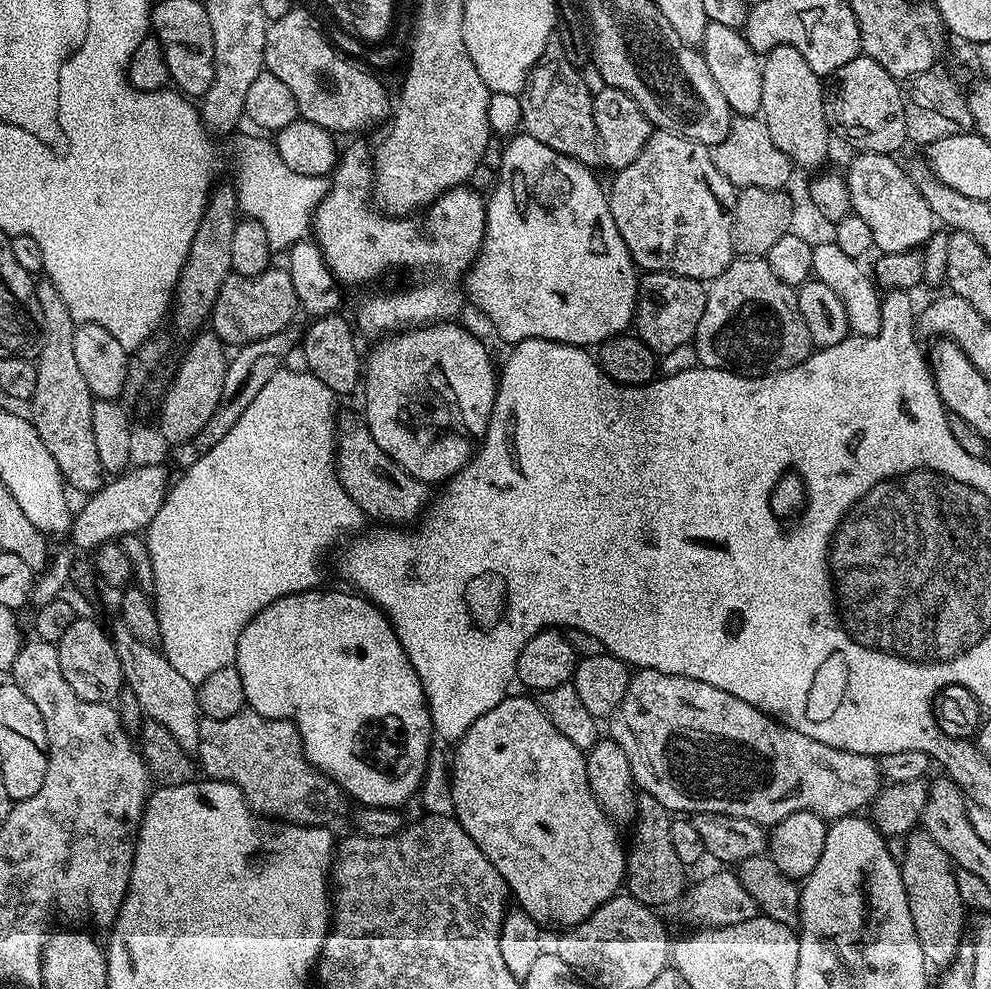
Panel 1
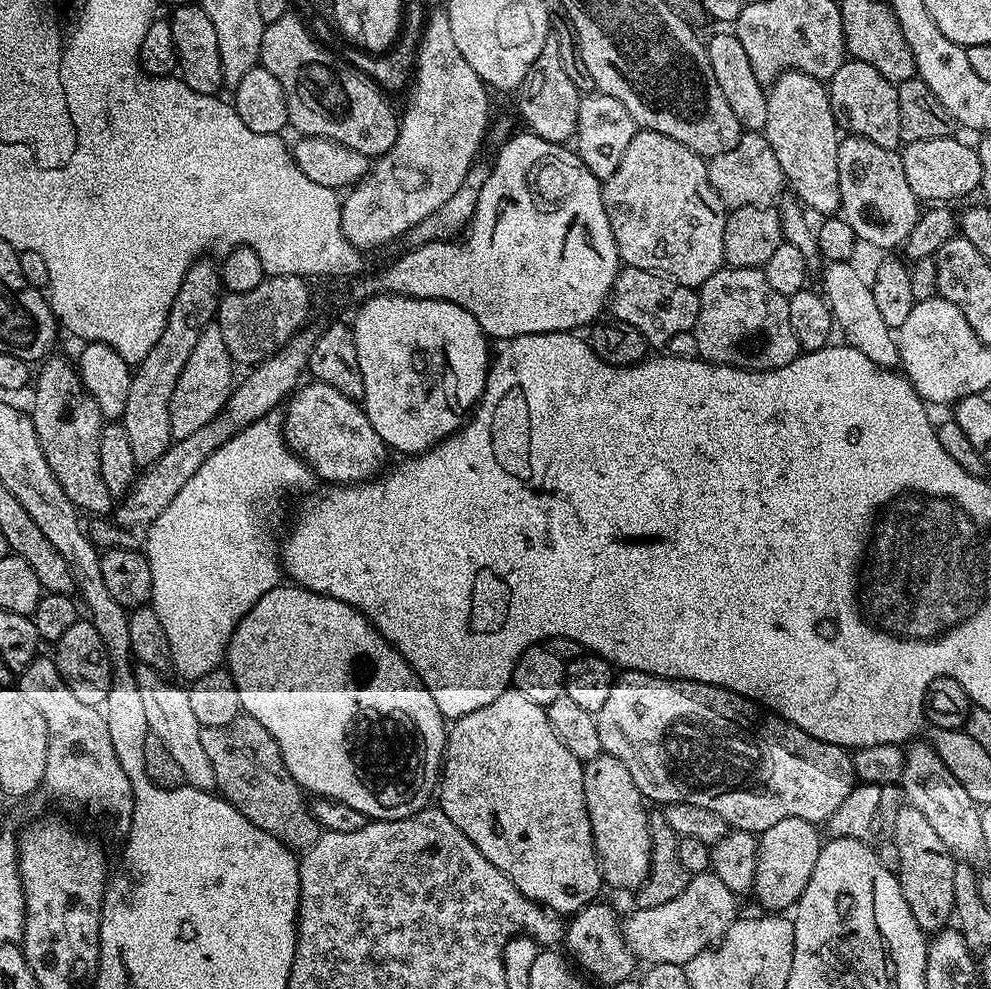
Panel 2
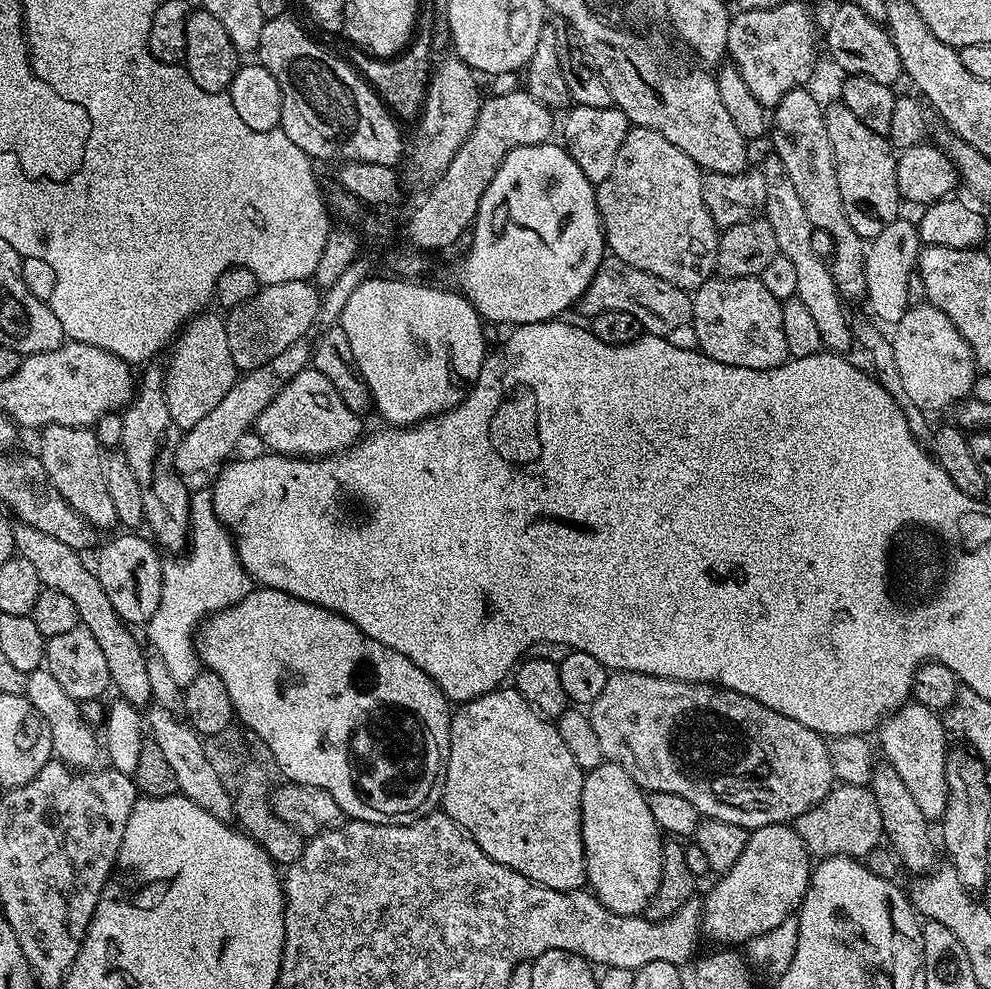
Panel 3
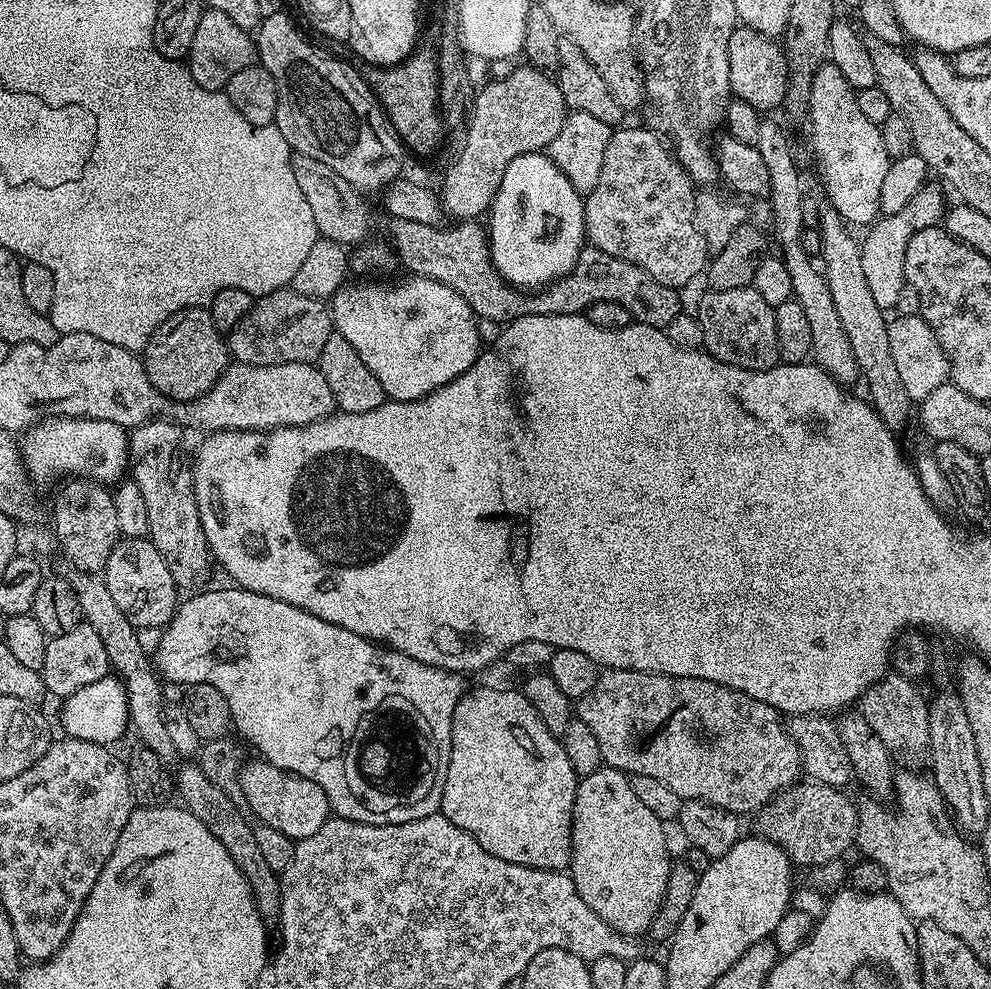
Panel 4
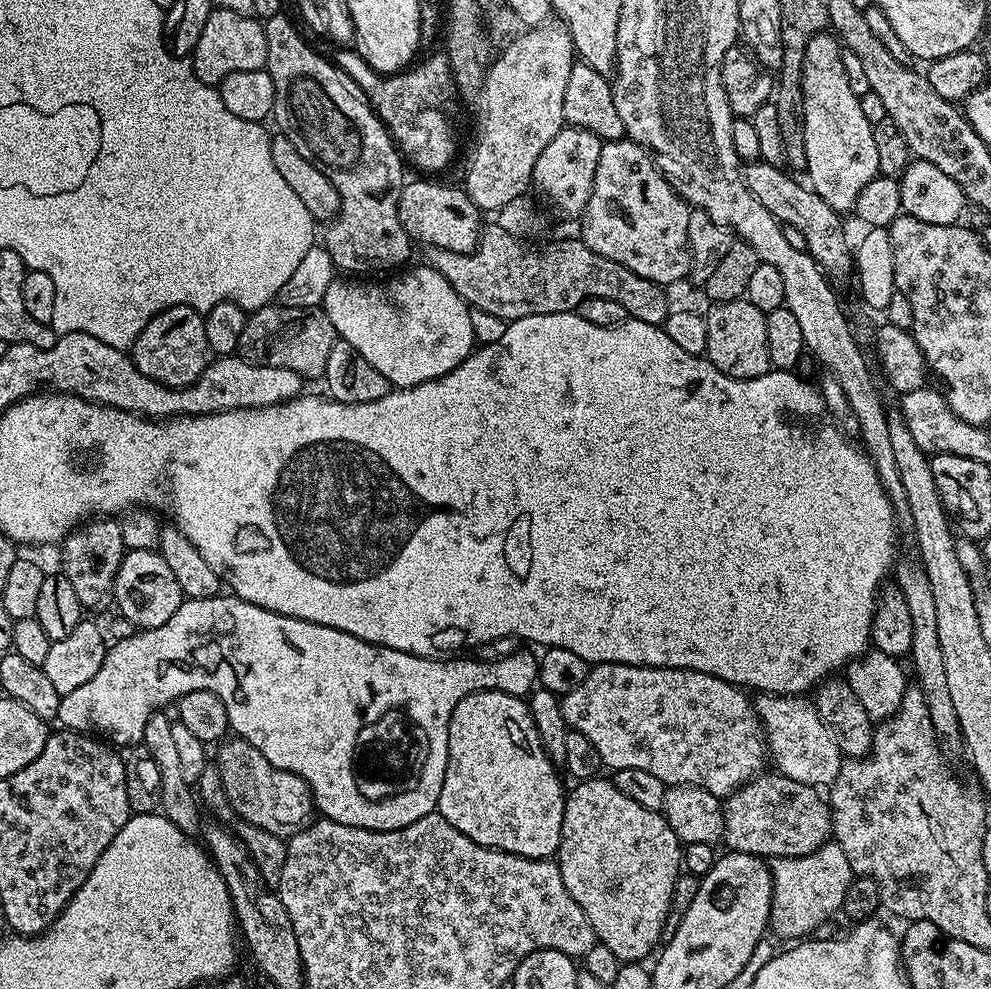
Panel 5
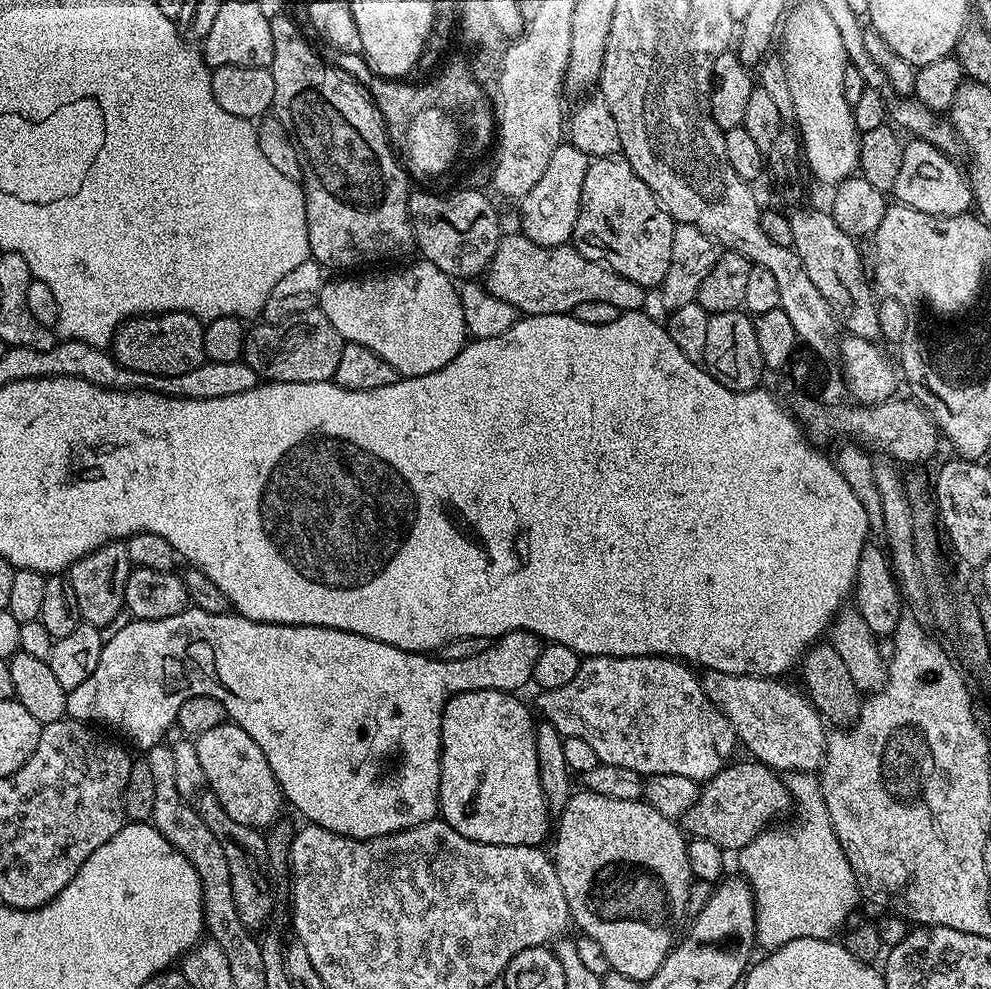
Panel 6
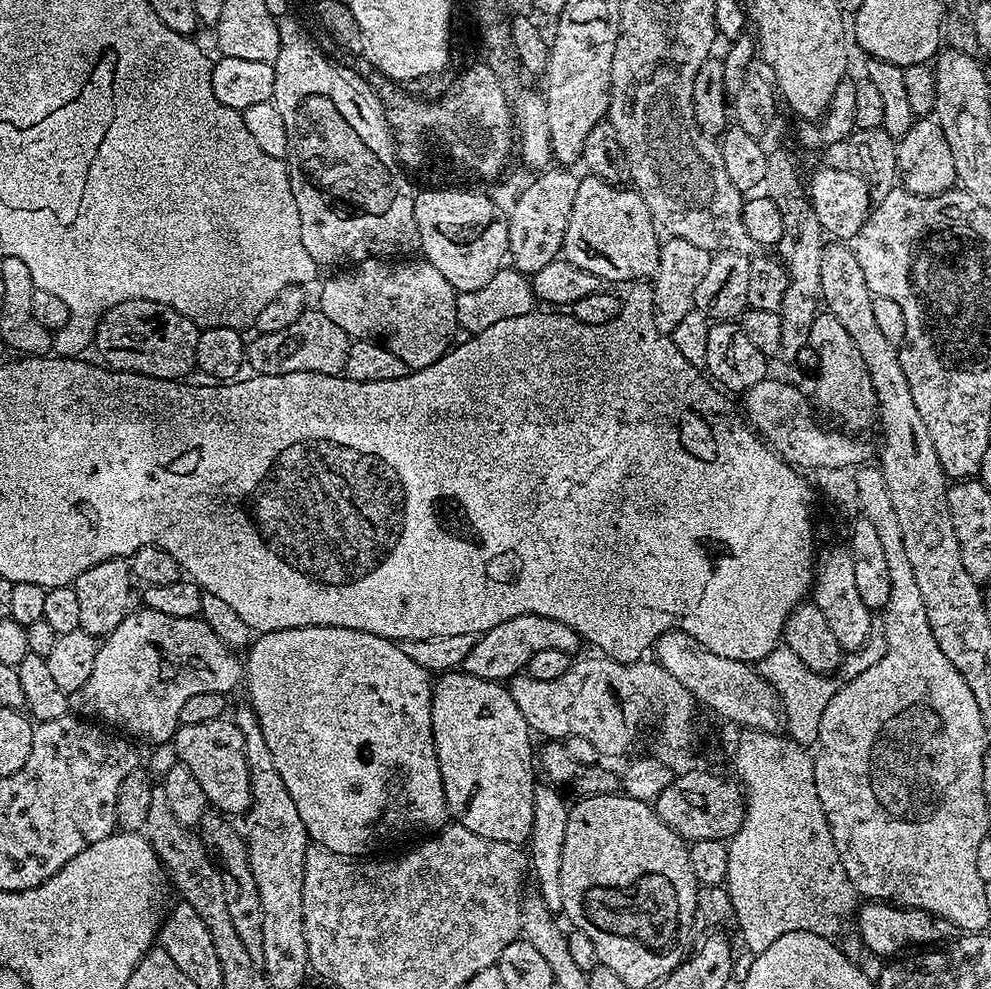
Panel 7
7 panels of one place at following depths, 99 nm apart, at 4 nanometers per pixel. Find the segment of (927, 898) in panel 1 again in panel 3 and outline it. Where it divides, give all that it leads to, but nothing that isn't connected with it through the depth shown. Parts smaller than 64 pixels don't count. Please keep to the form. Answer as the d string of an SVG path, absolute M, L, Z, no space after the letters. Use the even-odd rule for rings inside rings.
M886 762L877 763L872 770L870 787L874 802L878 802L878 814L882 814L884 836L896 859L905 869L908 867L915 874L927 873L933 867L932 859L936 856L936 848L938 852L938 844L937 841L936 844L932 841L932 832L928 829L931 828L930 822L924 817L922 810L918 810L918 802L914 802L914 797L902 782L898 770L894 770L894 766Z

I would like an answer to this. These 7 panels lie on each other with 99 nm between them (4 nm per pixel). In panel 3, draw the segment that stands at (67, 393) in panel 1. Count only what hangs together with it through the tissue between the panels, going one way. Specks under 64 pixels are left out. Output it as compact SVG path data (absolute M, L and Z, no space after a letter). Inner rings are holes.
M50 424L39 433L40 450L38 457L48 481L52 484L62 498L73 508L81 518L86 519L99 530L117 527L114 514L114 502L106 490L104 477L105 457L100 457L102 440L95 436L92 428L75 428L74 426L58 426Z

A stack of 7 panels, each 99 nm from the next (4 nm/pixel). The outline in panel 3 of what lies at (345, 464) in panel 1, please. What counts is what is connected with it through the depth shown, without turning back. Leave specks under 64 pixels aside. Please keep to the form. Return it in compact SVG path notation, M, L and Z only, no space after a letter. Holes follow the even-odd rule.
M309 366L283 384L280 393L258 414L254 434L273 453L315 458L345 452L365 435L364 423L342 402L334 385L318 369Z

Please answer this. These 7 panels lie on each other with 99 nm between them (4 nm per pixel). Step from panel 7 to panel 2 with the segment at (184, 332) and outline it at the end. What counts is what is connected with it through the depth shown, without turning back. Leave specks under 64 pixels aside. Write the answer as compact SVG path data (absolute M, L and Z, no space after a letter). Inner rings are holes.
M215 326L205 328L170 398L170 426L173 441L190 437L190 434L206 426L215 416L219 415L233 392L232 368L234 369L234 361L226 350L222 330Z

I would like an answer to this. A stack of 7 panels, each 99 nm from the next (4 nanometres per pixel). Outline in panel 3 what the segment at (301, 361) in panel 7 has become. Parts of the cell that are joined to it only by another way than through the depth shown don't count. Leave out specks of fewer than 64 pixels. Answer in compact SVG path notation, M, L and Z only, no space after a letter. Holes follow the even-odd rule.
M295 280L294 282L278 282L266 284L261 287L254 298L242 302L237 308L227 313L224 325L226 326L226 339L230 342L230 358L234 358L237 369L241 373L248 373L264 364L270 363L287 347L294 346L305 339L311 328L317 327L316 315L320 309L321 293L315 283L308 280Z

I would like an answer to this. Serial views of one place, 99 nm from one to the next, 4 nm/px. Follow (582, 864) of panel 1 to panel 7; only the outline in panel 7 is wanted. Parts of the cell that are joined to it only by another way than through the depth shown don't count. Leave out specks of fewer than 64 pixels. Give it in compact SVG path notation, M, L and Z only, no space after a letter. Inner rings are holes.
M463 670L443 673L432 686L430 718L449 817L455 823L466 826L466 830L482 834L482 838L523 845L532 832L538 772L534 767L534 748L532 752L533 733L507 687L503 683L484 680L479 674Z

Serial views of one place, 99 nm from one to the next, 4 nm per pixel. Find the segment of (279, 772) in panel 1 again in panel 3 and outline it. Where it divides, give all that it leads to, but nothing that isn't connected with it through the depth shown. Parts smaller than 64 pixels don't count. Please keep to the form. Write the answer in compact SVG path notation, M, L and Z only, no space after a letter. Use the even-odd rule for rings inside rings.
M233 726L207 737L204 749L206 758L210 758L210 766L214 766L218 778L222 778L222 786L226 786L226 794L230 794L235 823L259 842L277 866L298 862L298 858L302 858L306 837L303 832L290 826L290 822L278 818L278 814L274 814L272 809L272 794L278 780L278 769L274 754L270 754L270 746L266 746L266 742L262 742L262 738L254 734L254 730Z

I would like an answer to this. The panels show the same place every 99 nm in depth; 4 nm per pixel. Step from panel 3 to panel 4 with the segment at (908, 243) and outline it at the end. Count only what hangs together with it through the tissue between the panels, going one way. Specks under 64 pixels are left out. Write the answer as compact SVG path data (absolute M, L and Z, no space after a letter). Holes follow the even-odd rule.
M935 183L925 184L922 190L918 190L918 194L914 194L914 198L910 198L906 206L902 206L902 210L898 210L898 214L881 215L876 223L865 231L868 233L862 236L860 240L862 270L866 274L866 283L870 286L870 290L874 290L877 294L884 292L895 294L898 290L902 290L902 286L906 283L904 267L906 246L910 238L914 238L918 230L935 228L943 221L946 203L944 204L944 196L940 193L941 185Z

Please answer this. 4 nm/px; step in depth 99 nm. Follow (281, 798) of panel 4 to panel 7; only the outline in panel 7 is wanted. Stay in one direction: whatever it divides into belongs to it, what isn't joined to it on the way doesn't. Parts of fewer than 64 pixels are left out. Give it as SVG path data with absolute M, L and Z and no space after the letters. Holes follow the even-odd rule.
M221 718L210 722L180 724L171 742L177 748L177 761L188 767L190 774L198 778L198 786L206 794L209 805L215 811L229 817L243 817L252 804L250 774L246 766L246 750L242 730L238 730L235 719Z

